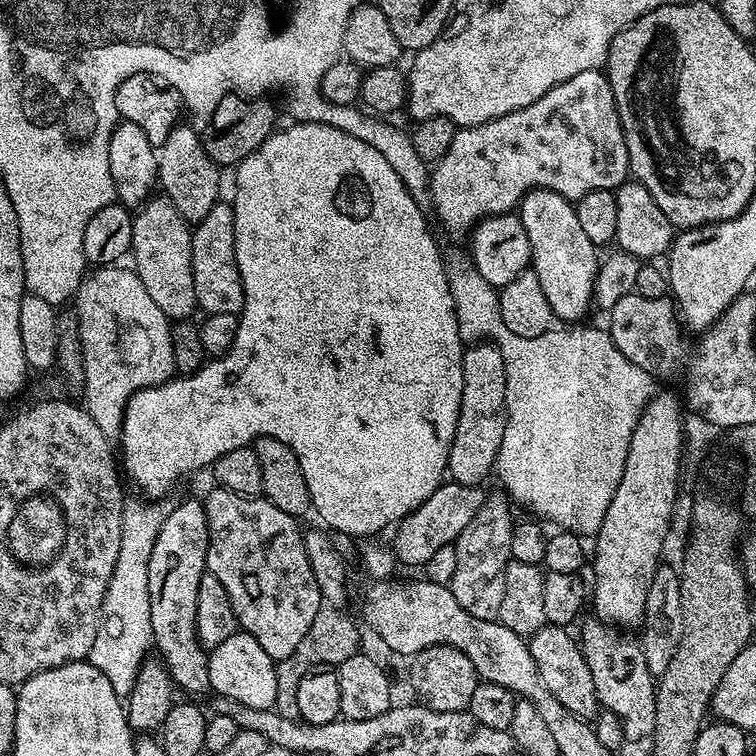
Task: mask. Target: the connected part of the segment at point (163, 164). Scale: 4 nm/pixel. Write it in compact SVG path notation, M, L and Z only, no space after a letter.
M177 123L170 134L166 134L166 142L159 145L156 174L163 195L176 207L178 214L182 214L186 221L195 222L206 218L206 214L210 214L212 207L221 199L221 169L206 154L201 133L184 123Z

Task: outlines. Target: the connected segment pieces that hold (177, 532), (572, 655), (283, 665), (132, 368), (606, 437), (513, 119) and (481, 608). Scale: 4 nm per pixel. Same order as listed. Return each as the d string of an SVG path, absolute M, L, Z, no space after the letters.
M184 500L176 509L169 511L164 517L164 521L160 523L160 528L156 531L156 541L152 547L150 554L150 574L149 574L149 596L150 596L150 626L152 627L152 644L155 651L160 651L159 657L168 670L169 676L172 677L173 685L177 689L180 688L184 692L208 692L210 688L210 670L208 669L208 652L203 644L200 643L198 634L196 633L196 615L198 614L198 586L202 582L202 578L206 574L208 563L206 562L206 554L208 553L208 523L206 522L206 510L203 503L197 500Z
M547 623L530 637L528 649L530 654L534 654L534 662L538 666L538 674L542 674L542 682L546 682L546 690L550 690L566 710L576 716L592 718L598 712L594 678L590 674L590 666L586 666L577 637L568 632L571 631L567 627Z
M321 607L320 612L310 622L310 630L306 630L306 638L298 642L298 647L294 649L294 654L290 654L285 660L279 661L276 665L276 685L278 694L274 708L277 712L292 720L300 720L298 710L298 682L312 668L328 666L333 663L332 656L343 658L345 656L355 656L361 651L360 632L356 629L356 624L341 609Z
M100 266L89 271L81 280L80 288L74 297L74 311L80 323L80 341L86 366L82 400L85 400L83 403L90 418L98 422L98 430L102 430L109 438L119 437L124 405L135 392L143 388L155 388L157 384L165 384L173 379L176 372L172 324L168 317L162 314L158 302L154 302L150 294L146 294L146 286L142 286L135 271L131 267L120 267L124 266Z
M448 251L443 253L443 257L450 294L454 298L454 306L456 307L460 339L464 341L465 345L481 342L496 344L502 354L502 362L506 366L506 414L508 417L506 418L506 430L502 434L502 446L498 450L498 458L496 459L495 479L498 478L504 483L505 489L503 488L503 491L513 501L518 500L520 503L525 504L530 511L537 512L537 514L532 514L539 517L541 521L547 522L549 525L556 524L552 526L565 532L574 532L581 538L595 537L602 526L602 518L606 518L606 510L610 510L610 502L618 490L618 482L622 482L622 474L626 466L626 454L630 450L630 438L638 426L645 406L653 398L654 387L652 388L652 383L654 383L654 377L652 373L644 372L642 366L634 366L634 362L630 362L630 358L626 358L626 354L622 354L622 350L618 350L618 346L614 346L612 335L604 326L600 326L600 328L580 328L584 326L576 326L573 327L576 328L573 332L568 329L571 327L556 326L546 334L538 334L538 338L521 338L519 334L514 334L506 327L506 322L502 322L499 291L491 288L482 278L482 274L478 274L472 259L467 255L459 256L456 252Z
M582 70L582 74L574 74L566 82L546 90L538 102L530 102L530 106L522 106L522 110L514 110L510 114L502 114L502 118L494 118L490 122L482 122L478 126L469 128L457 127L454 134L454 142L450 142L450 150L446 150L443 158L436 161L430 172L428 188L432 191L431 211L436 212L440 224L452 236L467 237L472 229L488 216L501 216L504 212L512 212L519 205L522 197L535 188L554 190L573 202L581 200L586 194L594 190L615 190L629 179L628 151L626 150L626 138L622 130L622 122L618 118L618 110L614 102L614 90L610 86L607 75L600 70Z
M489 495L485 499L484 504L478 510L478 514L474 514L474 518L470 518L470 526L466 526L466 530L462 530L460 537L456 539L456 565L454 566L454 578L450 585L454 598L465 608L470 614L474 614L474 618L482 618L483 620L494 620L499 617L500 607L502 606L502 594L506 590L506 578L504 571L507 570L512 555L510 554L510 534L512 533L512 525L514 517L508 509L510 500L507 495L500 496Z

